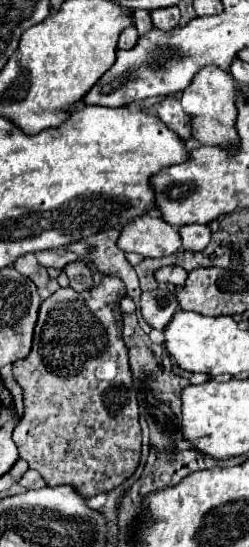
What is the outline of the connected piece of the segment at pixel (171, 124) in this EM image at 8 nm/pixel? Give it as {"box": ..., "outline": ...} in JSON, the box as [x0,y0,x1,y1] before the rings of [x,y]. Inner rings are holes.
{"box":[158,96,192,140],"outline":[[[172,96],[164,98],[158,108],[158,118],[170,130],[174,130],[180,138],[184,138],[184,140],[192,138],[192,116],[182,110],[178,98],[172,98]]]}

